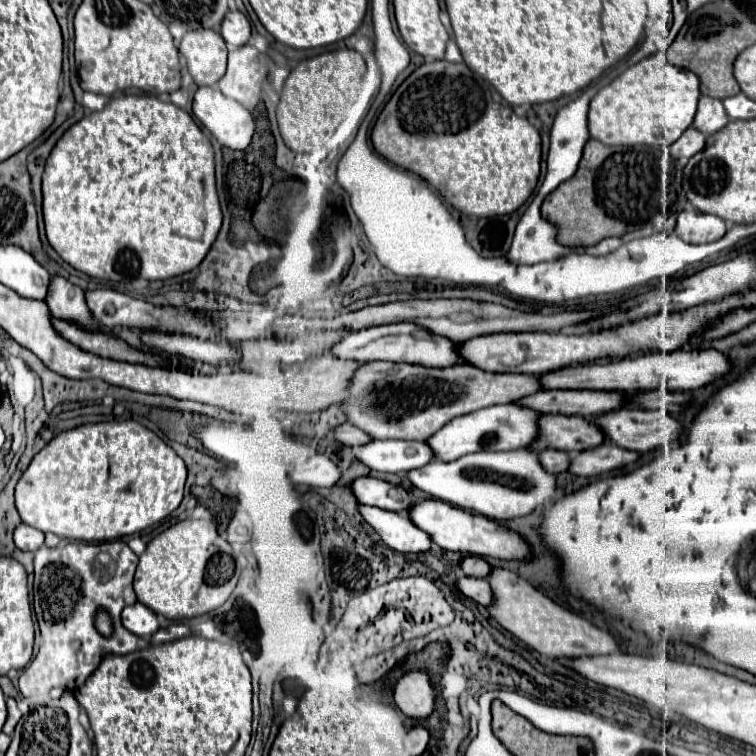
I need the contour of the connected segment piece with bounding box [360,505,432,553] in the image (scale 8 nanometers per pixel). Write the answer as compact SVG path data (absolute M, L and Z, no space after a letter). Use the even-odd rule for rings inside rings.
M360 505L360 513L382 537L382 541L398 553L426 553L432 549L432 537L414 527L408 513L400 515L368 505Z

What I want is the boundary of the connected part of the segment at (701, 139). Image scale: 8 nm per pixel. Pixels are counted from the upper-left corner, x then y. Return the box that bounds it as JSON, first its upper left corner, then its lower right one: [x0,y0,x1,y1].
[670,127,706,159]

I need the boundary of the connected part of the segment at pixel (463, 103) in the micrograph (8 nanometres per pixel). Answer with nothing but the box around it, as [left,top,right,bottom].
[372,61,542,217]

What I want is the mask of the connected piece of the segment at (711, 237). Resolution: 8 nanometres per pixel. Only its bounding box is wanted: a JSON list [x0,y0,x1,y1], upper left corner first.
[676,211,726,243]

